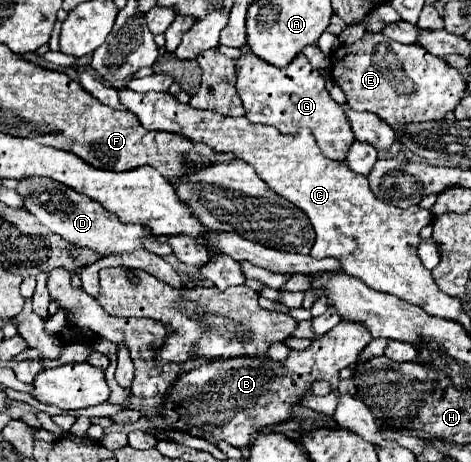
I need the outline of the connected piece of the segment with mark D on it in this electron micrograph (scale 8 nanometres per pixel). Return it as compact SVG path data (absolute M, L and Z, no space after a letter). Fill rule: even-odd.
M27 178L27 180L19 182L17 192L25 200L25 208L31 214L35 214L43 226L47 226L51 232L59 234L67 242L87 248L99 256L145 250L145 240L149 240L149 242L157 240L151 234L151 230L143 228L141 224L123 224L121 220L115 218L113 212L107 212L97 200L91 200L89 196L83 196L55 180Z

